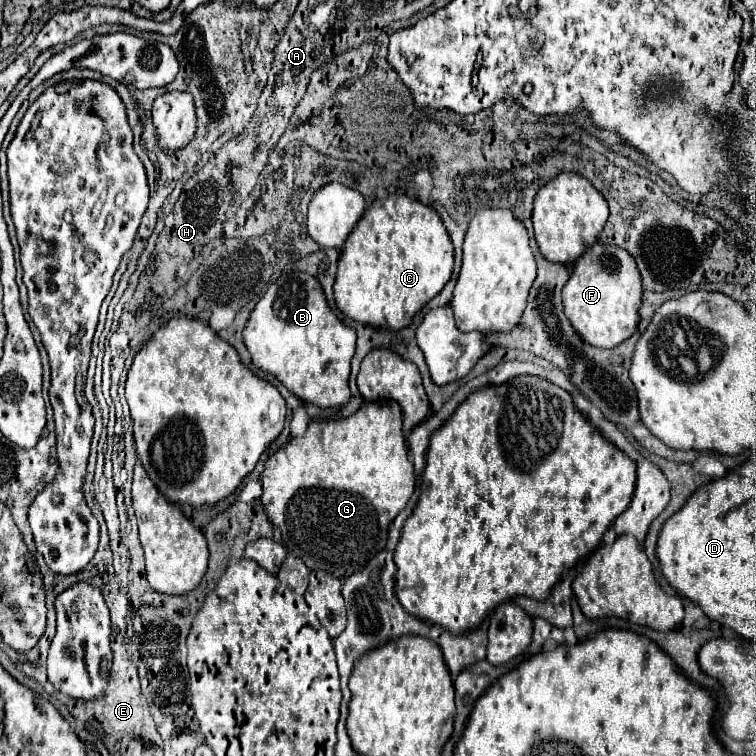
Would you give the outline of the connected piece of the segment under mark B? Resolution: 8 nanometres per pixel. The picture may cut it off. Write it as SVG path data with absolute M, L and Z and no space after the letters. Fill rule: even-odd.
M286 272L280 280L270 284L250 316L244 340L252 364L280 380L302 402L320 408L348 404L348 376L356 348L356 332L344 326L328 308L320 282L314 276Z

